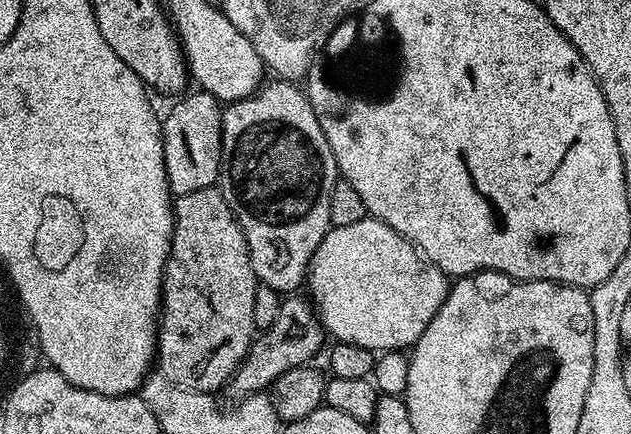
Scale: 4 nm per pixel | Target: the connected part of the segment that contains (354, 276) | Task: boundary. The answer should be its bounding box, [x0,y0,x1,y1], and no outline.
[307,217,450,353]

